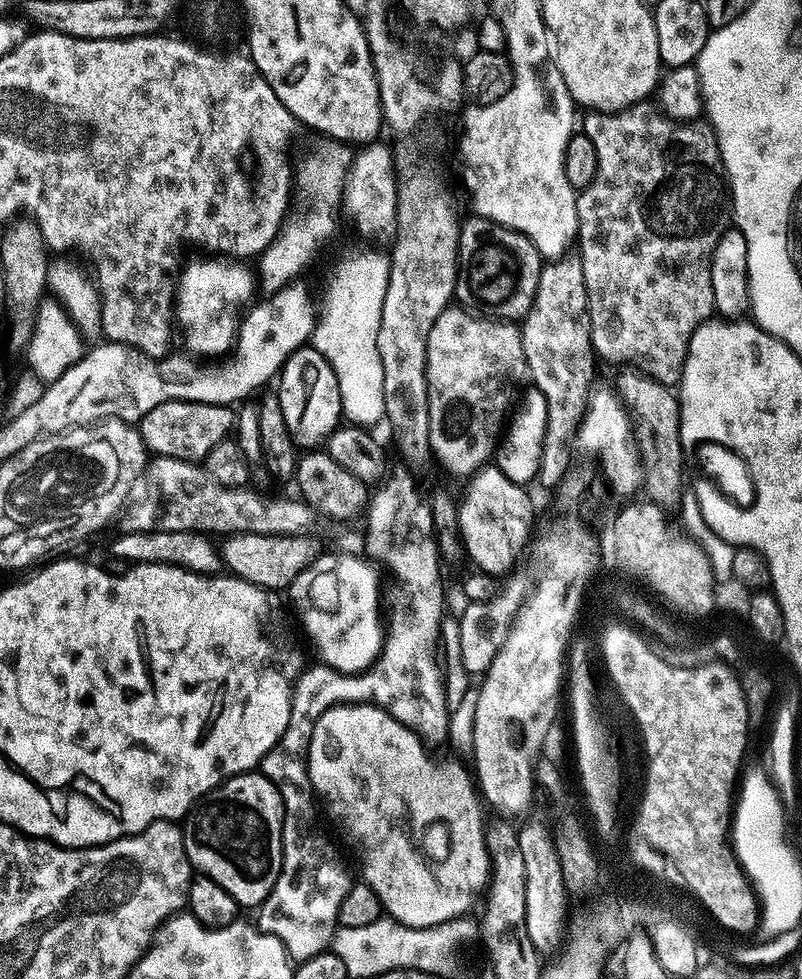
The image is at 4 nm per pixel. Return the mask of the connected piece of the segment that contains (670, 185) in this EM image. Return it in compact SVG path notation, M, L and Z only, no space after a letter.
M641 102L621 112L589 111L585 116L588 117L585 120L583 117L582 132L590 138L590 142L594 142L594 150L598 150L598 174L594 174L594 182L590 182L590 186L586 186L577 195L576 209L580 223L578 255L582 274L585 275L593 350L601 361L604 359L612 364L624 364L620 366L642 372L649 380L656 380L659 384L679 385L684 359L688 353L688 343L694 330L698 330L698 326L705 320L713 319L716 312L714 286L710 286L710 262L714 254L714 246L718 246L718 238L722 238L734 216L730 207L730 192L726 187L726 173L724 164L720 161L720 147L716 144L716 135L708 126L696 128L700 126L692 122L673 122L667 119L659 107L652 102Z

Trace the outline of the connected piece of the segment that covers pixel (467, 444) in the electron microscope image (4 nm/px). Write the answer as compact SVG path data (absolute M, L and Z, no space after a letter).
M449 306L445 312L438 314L438 322L434 322L434 330L430 330L428 349L426 350L426 370L424 371L424 376L428 380L430 446L432 447L432 454L435 463L439 465L439 467L441 464L446 471L453 472L456 476L464 476L463 478L468 478L479 472L481 468L485 467L485 465L491 461L488 460L491 456L493 459L494 453L498 448L498 441L502 436L502 425L505 423L506 417L509 415L510 409L513 407L514 397L517 395L516 383L518 383L522 378L523 380L525 379L528 368L526 358L523 356L521 329L517 327L515 323L505 322L499 318L485 318L483 315L481 315L482 317L471 316L470 313L463 312L462 309L456 307L460 306Z

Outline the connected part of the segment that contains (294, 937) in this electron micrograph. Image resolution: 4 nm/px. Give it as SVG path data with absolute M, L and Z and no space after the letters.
M284 818L282 826L282 866L270 894L259 905L260 931L273 936L288 952L289 960L299 962L329 951L336 934L339 906L354 885L344 869L344 860L332 840L310 818Z

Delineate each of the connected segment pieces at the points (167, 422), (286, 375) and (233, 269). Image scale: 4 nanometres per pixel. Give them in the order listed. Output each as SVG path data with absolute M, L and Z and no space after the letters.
M171 400L162 406L154 406L138 422L138 431L149 453L169 456L175 460L203 462L206 454L218 446L218 442L229 439L234 428L234 412L222 404L199 404L189 400Z
M314 346L298 349L285 362L278 373L280 392L278 399L282 406L282 418L286 418L286 430L293 443L300 450L316 450L341 427L344 411L342 394L338 390L338 378L330 370L330 362L318 354Z
M218 258L204 259L208 260L196 260L189 265L187 263L177 279L176 320L179 327L181 324L192 351L222 356L235 343L240 315L250 302L248 300L253 290L256 290L256 278L253 271L251 274L244 268L245 265Z

